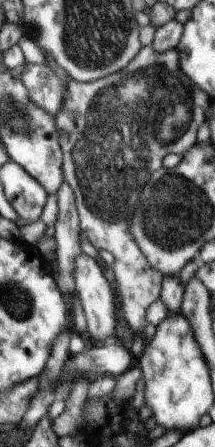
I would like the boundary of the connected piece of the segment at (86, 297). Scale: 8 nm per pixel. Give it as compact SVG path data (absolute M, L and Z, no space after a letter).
M81 253L75 260L75 290L87 322L87 335L97 342L111 343L117 325L116 292L109 286L97 260Z

